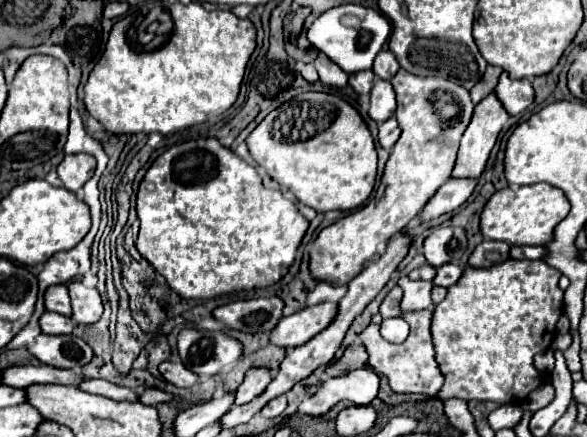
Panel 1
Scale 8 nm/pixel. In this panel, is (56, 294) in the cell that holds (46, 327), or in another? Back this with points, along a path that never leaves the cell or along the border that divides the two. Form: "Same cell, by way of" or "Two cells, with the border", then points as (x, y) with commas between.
Two cells, with the border (46, 310), (54, 311), (55, 313), (60, 313), (61, 315), (66, 315), (67, 317), (70, 317)

